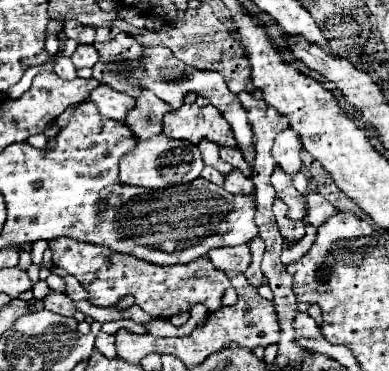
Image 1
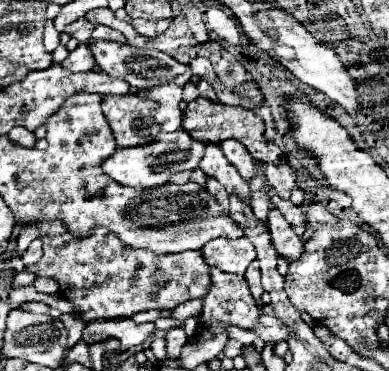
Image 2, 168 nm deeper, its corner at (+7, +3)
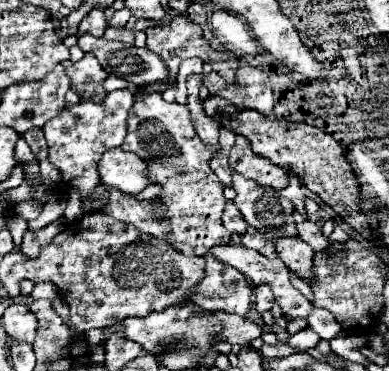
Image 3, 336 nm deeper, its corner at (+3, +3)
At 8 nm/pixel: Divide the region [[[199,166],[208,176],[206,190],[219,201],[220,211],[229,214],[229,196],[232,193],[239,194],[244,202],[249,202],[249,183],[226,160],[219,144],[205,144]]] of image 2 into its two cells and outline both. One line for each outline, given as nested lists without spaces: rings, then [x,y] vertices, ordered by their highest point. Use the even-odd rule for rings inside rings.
[[[205,144],[199,166],[207,176],[218,180],[229,195],[239,194],[244,202],[249,202],[249,183],[240,176],[236,167],[226,160],[219,144]]]
[[[206,177],[206,190],[219,201],[220,211],[229,214],[229,193],[214,177]]]

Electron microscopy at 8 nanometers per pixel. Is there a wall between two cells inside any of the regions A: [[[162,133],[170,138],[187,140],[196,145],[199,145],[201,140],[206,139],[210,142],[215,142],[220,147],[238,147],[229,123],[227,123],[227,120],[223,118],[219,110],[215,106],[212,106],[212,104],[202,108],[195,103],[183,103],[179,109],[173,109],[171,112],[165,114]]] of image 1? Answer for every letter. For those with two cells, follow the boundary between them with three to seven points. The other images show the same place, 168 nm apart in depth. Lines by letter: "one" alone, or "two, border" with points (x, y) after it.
A: one

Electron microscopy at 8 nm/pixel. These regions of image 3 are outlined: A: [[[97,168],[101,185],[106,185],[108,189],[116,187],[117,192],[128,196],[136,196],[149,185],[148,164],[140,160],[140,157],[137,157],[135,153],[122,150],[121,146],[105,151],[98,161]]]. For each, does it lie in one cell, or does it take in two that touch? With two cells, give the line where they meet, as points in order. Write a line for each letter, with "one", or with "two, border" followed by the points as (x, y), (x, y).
A: one

